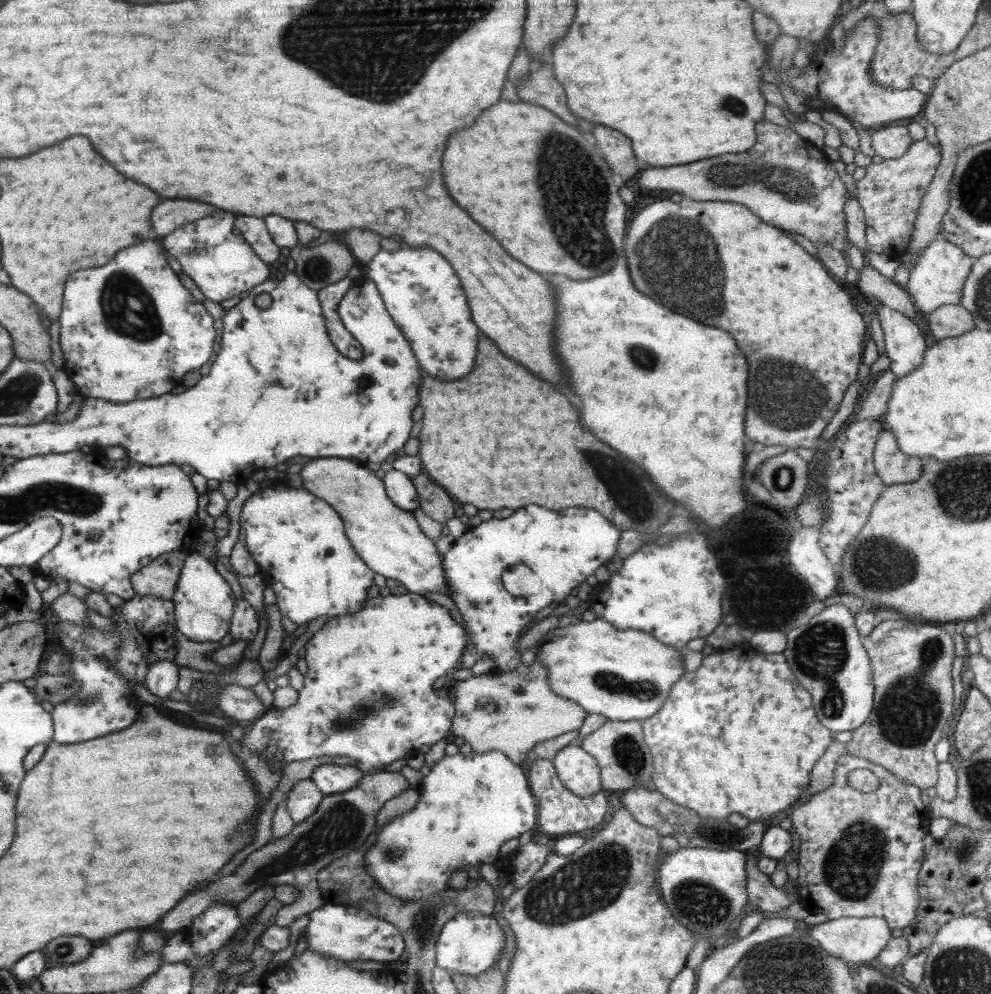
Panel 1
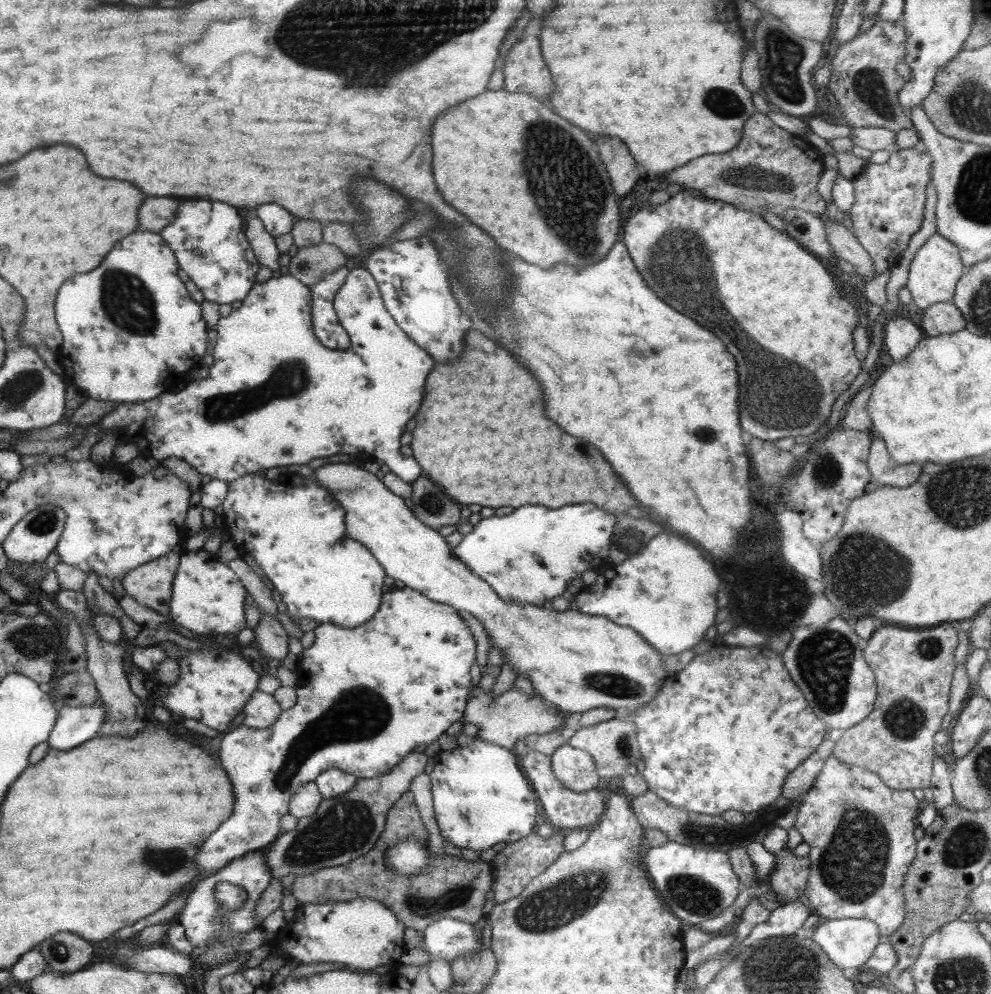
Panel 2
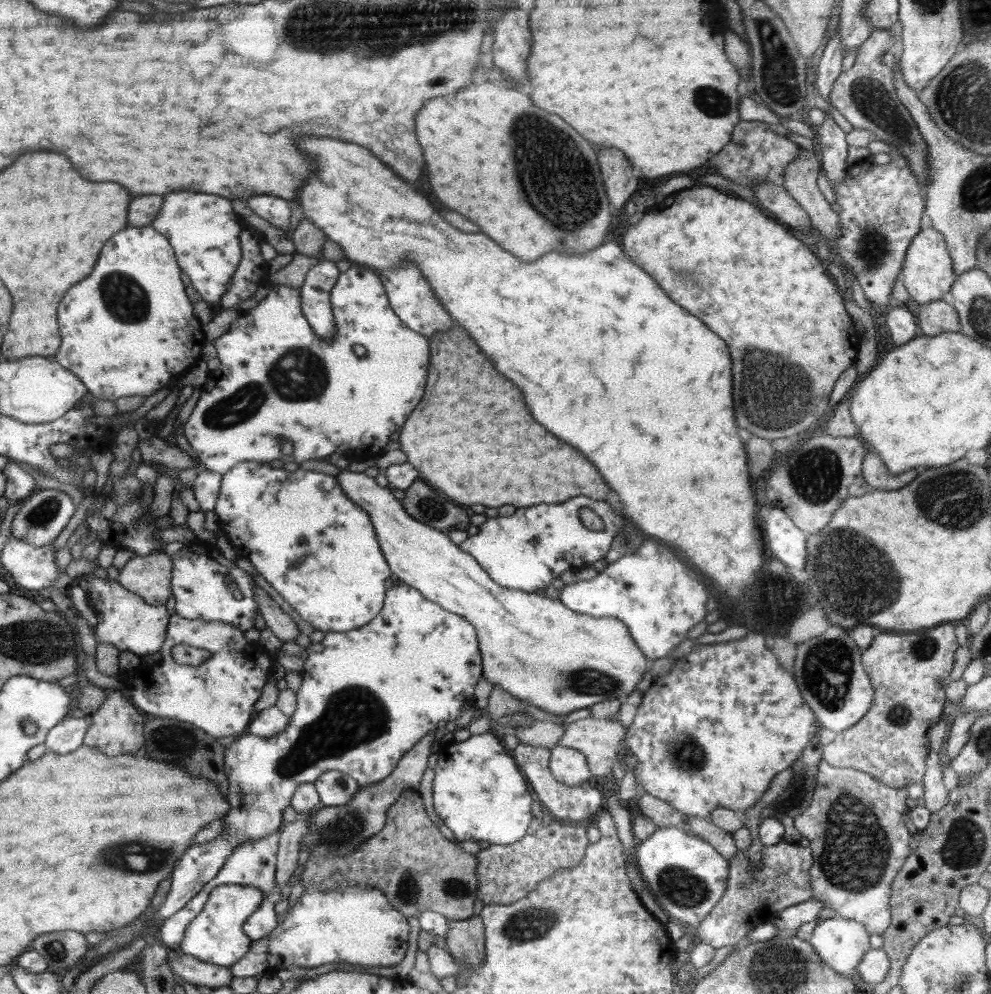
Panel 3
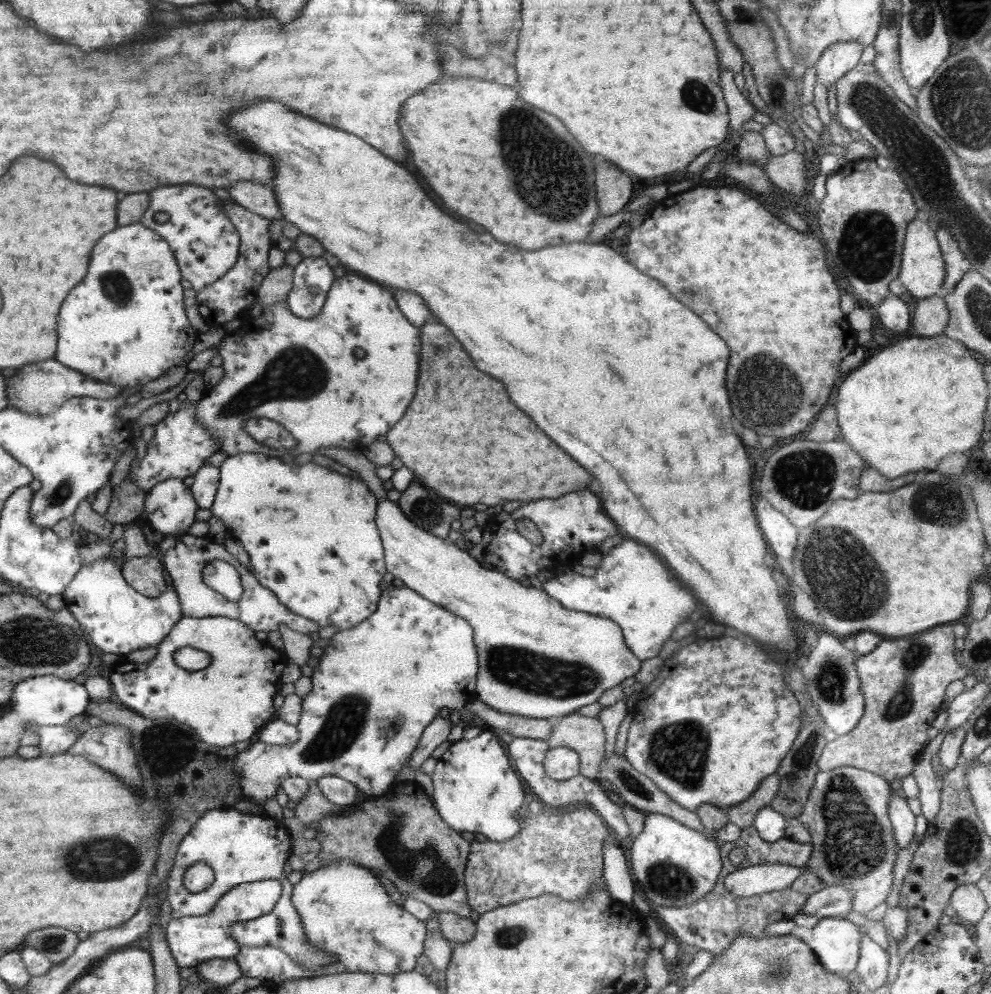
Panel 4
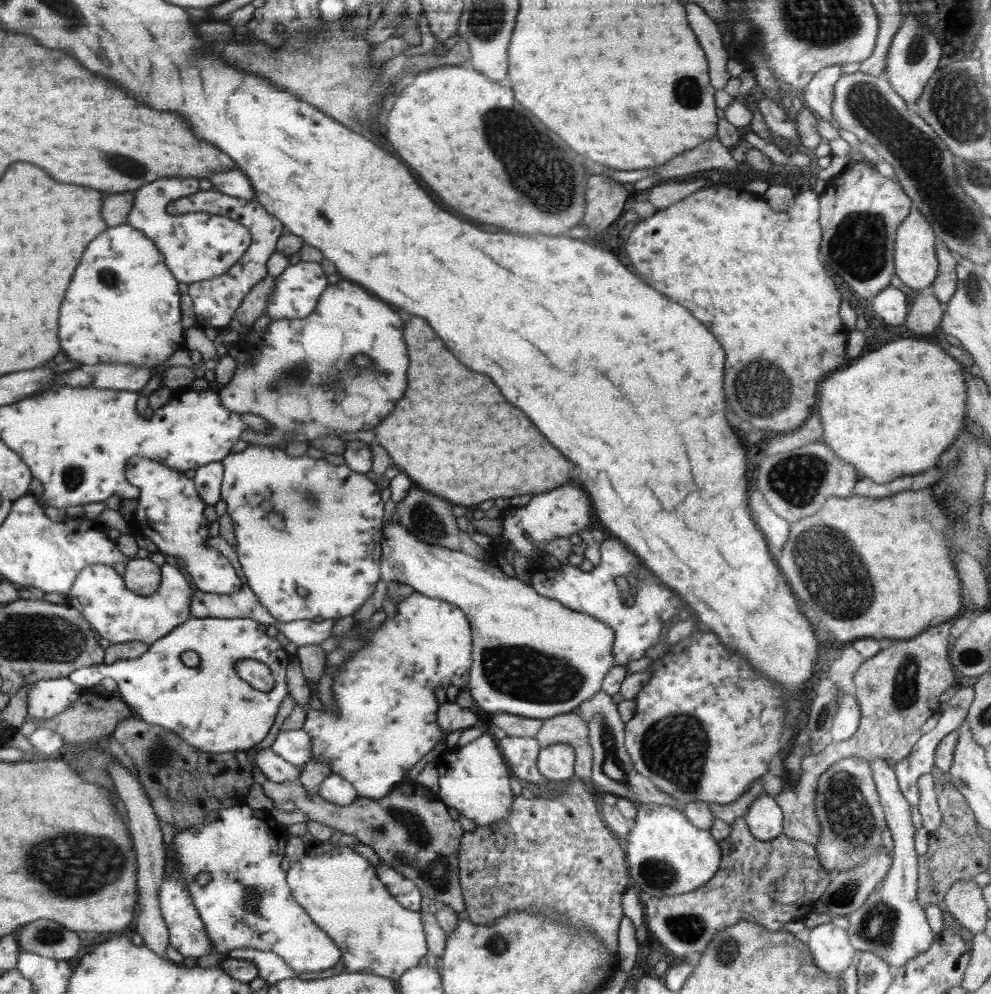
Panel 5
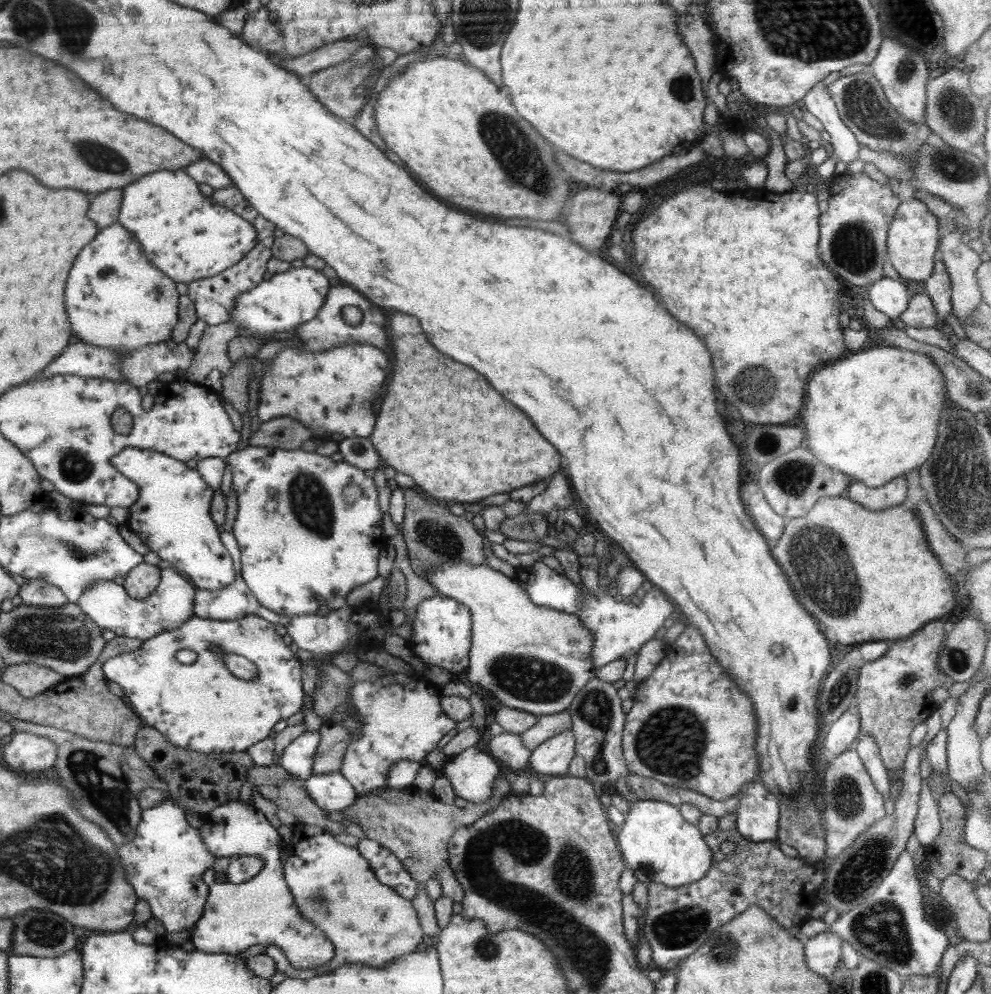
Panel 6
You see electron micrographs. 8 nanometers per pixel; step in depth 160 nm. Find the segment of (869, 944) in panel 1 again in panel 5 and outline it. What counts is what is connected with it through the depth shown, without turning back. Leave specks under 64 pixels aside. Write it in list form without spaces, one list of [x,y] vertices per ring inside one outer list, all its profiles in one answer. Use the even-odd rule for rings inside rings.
[[[842,921],[823,923],[811,928],[807,944],[814,964],[829,977],[843,978],[843,972],[852,965],[856,950],[848,940]]]

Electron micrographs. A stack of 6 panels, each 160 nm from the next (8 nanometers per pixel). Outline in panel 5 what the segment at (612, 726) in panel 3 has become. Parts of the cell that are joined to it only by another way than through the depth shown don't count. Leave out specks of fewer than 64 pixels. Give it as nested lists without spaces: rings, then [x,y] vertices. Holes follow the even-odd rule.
[[[576,711],[566,714],[557,714],[552,718],[544,719],[535,739],[541,748],[546,748],[547,746],[552,746],[560,742],[562,744],[569,744],[575,752],[574,777],[585,781],[591,778],[593,754],[588,736],[588,727],[586,722],[582,720],[582,717],[578,716]]]

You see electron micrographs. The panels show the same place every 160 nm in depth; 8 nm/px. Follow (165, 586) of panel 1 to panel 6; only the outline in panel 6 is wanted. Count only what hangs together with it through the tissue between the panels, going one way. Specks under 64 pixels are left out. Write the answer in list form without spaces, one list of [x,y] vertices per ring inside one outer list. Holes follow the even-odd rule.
[[[144,561],[126,574],[122,586],[132,598],[142,600],[153,593],[160,581],[161,569]]]

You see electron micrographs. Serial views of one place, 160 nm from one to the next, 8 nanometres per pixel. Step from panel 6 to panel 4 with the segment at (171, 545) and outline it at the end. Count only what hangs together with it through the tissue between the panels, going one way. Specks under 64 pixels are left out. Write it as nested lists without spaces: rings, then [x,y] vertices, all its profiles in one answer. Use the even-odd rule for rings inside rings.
[[[163,479],[162,482],[152,486],[146,494],[144,508],[146,517],[142,518],[142,520],[160,534],[171,536],[171,534],[176,534],[179,530],[186,533],[190,526],[197,521],[195,514],[198,512],[199,506],[191,493],[190,487],[184,485],[183,479]],[[211,560],[202,569],[203,581],[222,594],[230,602],[236,602],[242,596],[244,586],[241,585],[240,575],[229,562]]]

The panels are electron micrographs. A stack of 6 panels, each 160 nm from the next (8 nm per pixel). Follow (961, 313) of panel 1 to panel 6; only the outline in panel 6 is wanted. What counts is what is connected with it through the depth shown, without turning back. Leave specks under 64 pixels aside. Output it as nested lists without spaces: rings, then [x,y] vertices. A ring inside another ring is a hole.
[[[925,292],[911,295],[907,309],[899,317],[906,327],[916,329],[936,328],[940,321],[931,298]]]

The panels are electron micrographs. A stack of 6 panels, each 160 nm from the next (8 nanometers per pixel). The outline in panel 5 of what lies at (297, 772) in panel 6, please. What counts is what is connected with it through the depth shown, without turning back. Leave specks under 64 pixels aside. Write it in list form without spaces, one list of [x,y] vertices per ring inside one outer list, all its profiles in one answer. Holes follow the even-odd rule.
[[[285,730],[277,735],[276,740],[272,742],[271,749],[287,760],[290,764],[302,770],[313,755],[311,753],[311,740],[305,733],[305,730]]]

